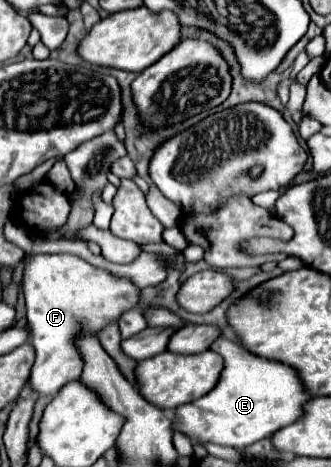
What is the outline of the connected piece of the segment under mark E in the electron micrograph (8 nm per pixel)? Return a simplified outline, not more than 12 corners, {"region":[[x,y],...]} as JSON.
{"region":[[220,335],[204,397],[172,431],[244,449],[294,423],[306,395],[294,369]]}

